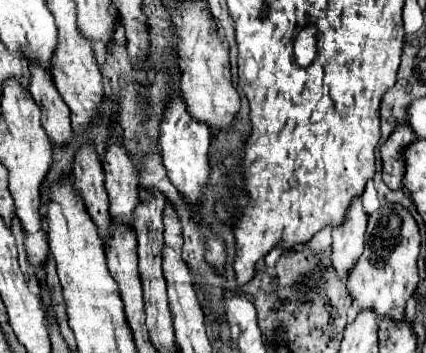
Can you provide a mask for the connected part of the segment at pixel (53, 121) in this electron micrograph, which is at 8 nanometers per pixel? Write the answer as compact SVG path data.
M33 68L33 84L29 84L29 92L43 112L41 124L49 140L55 146L67 146L73 138L69 108L65 108L65 102L61 102L53 80L45 80L45 72L37 72L37 68Z

